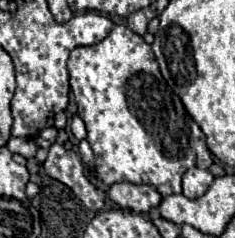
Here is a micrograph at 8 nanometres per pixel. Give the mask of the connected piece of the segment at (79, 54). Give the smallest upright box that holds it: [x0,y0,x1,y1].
[67,25,213,197]

